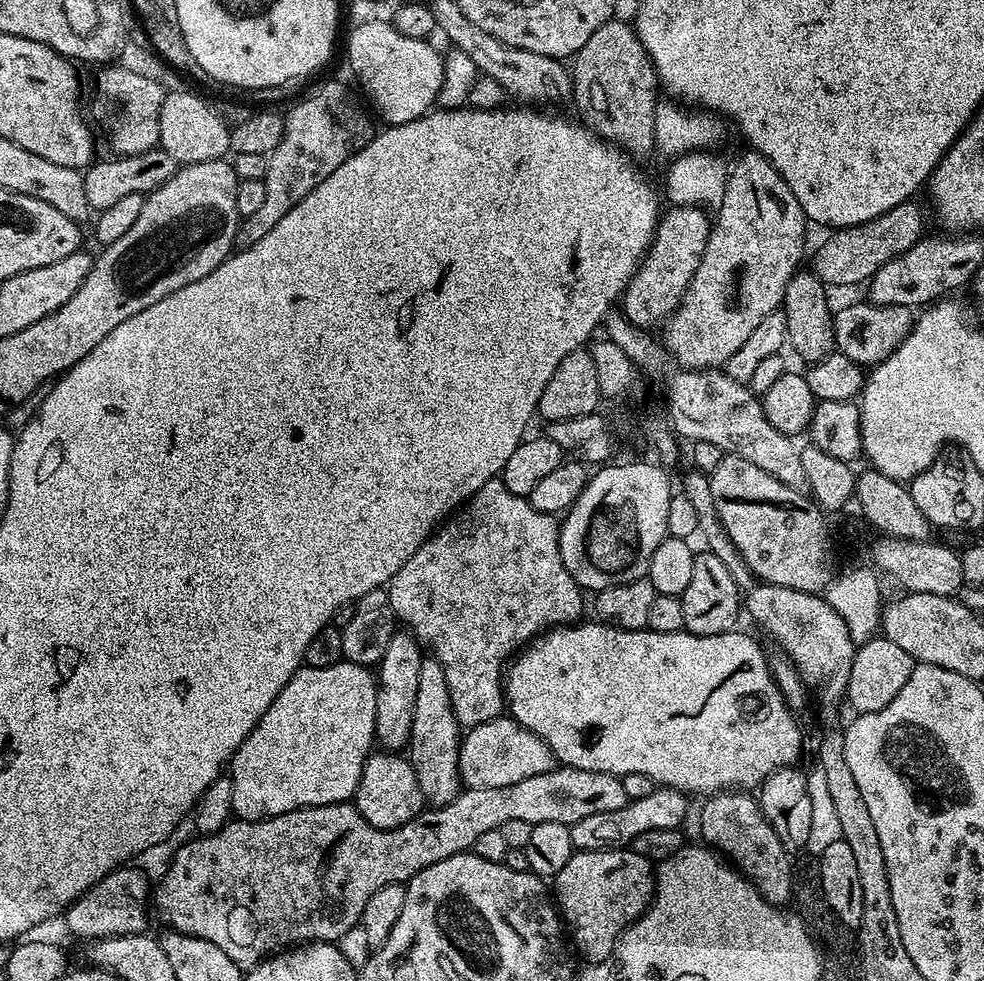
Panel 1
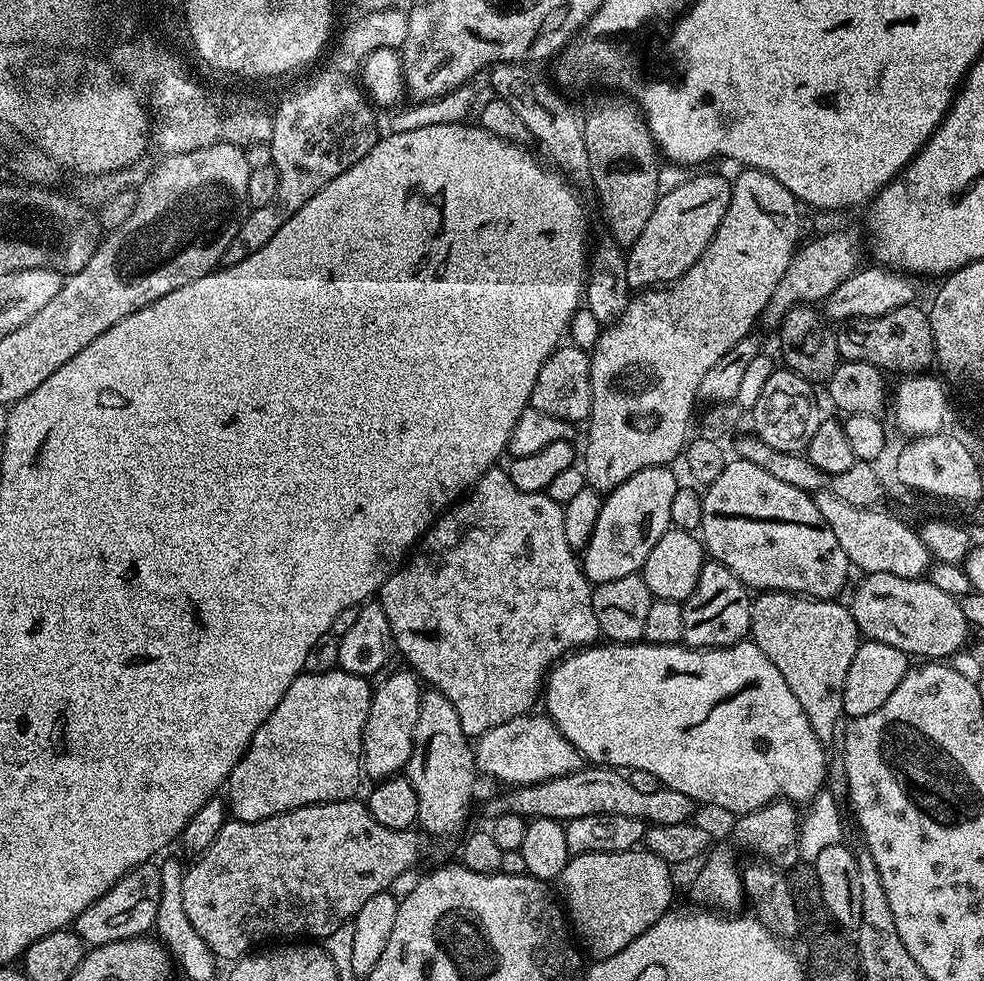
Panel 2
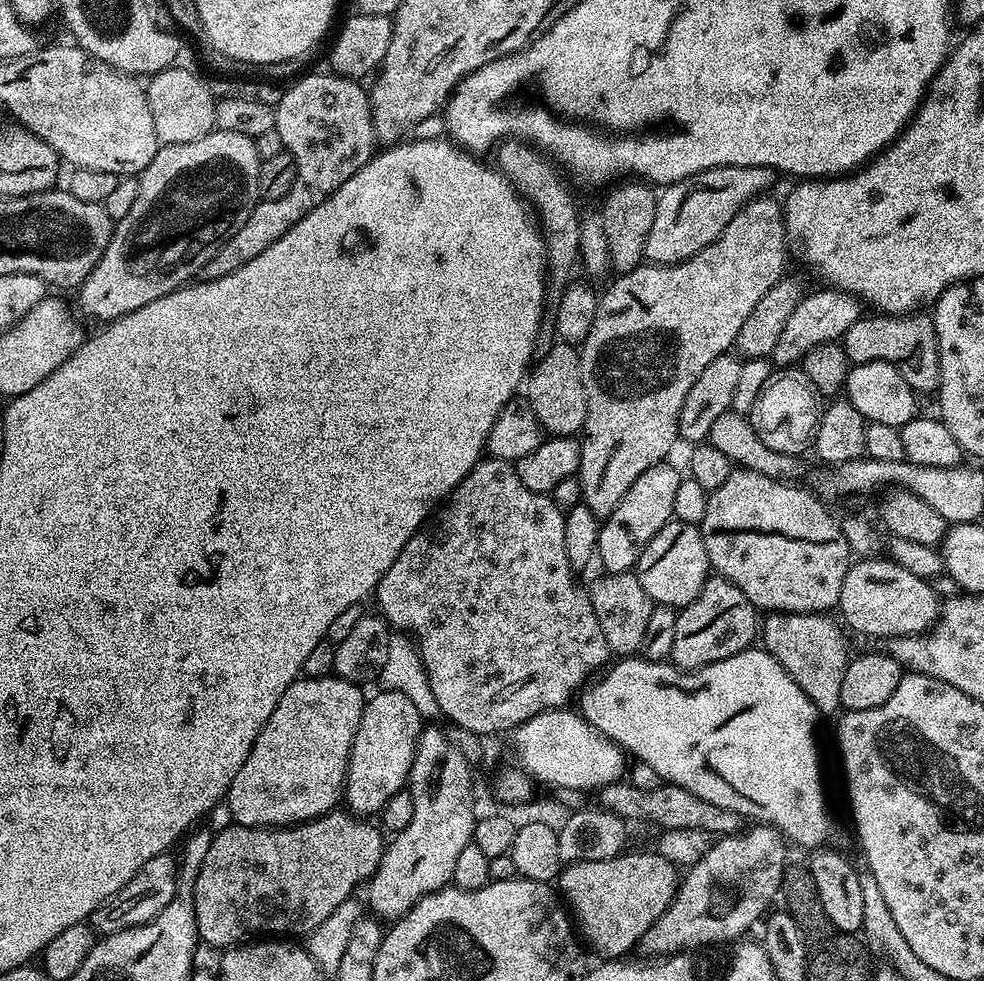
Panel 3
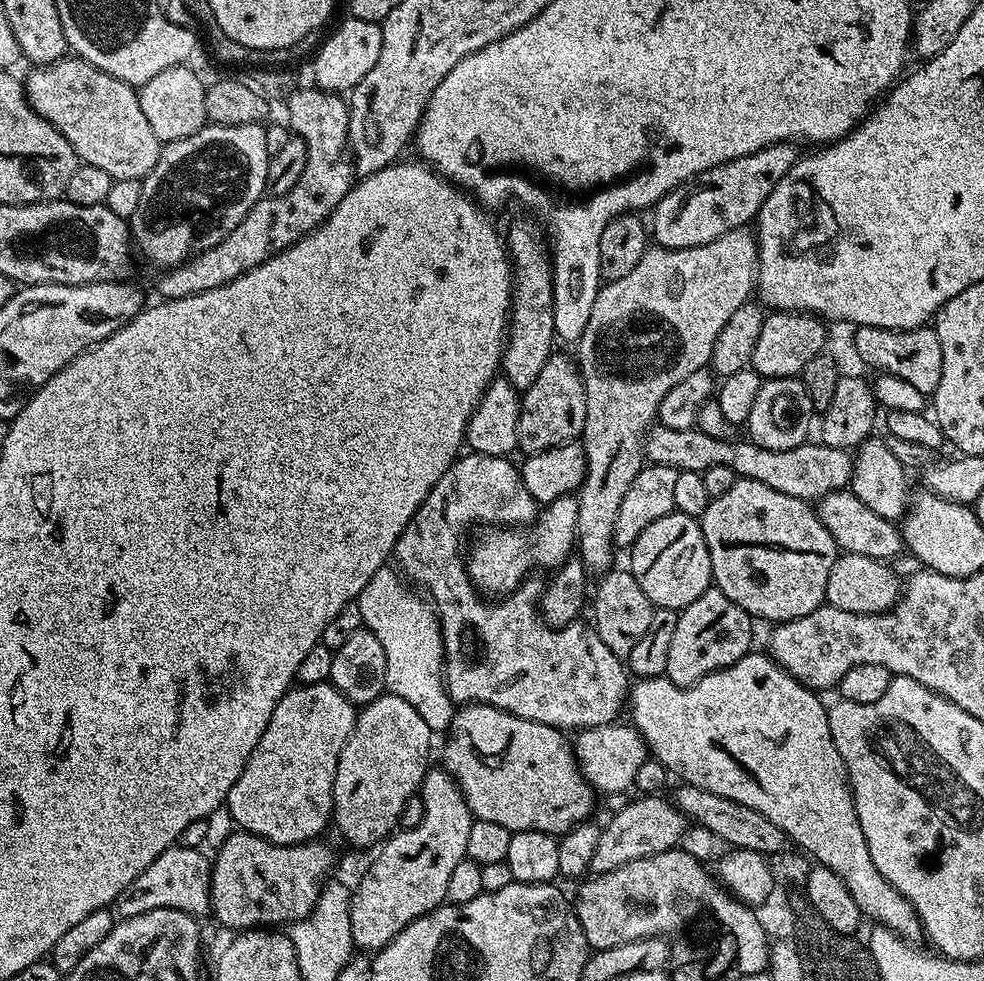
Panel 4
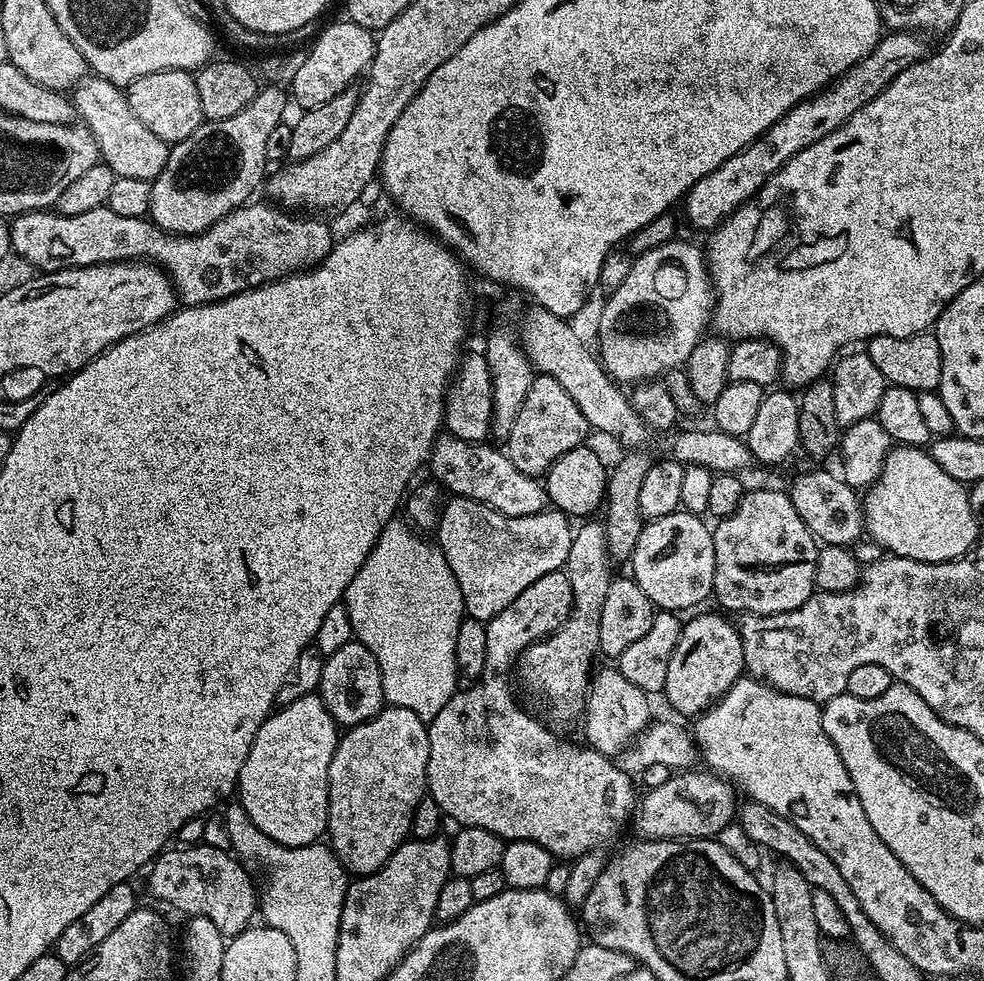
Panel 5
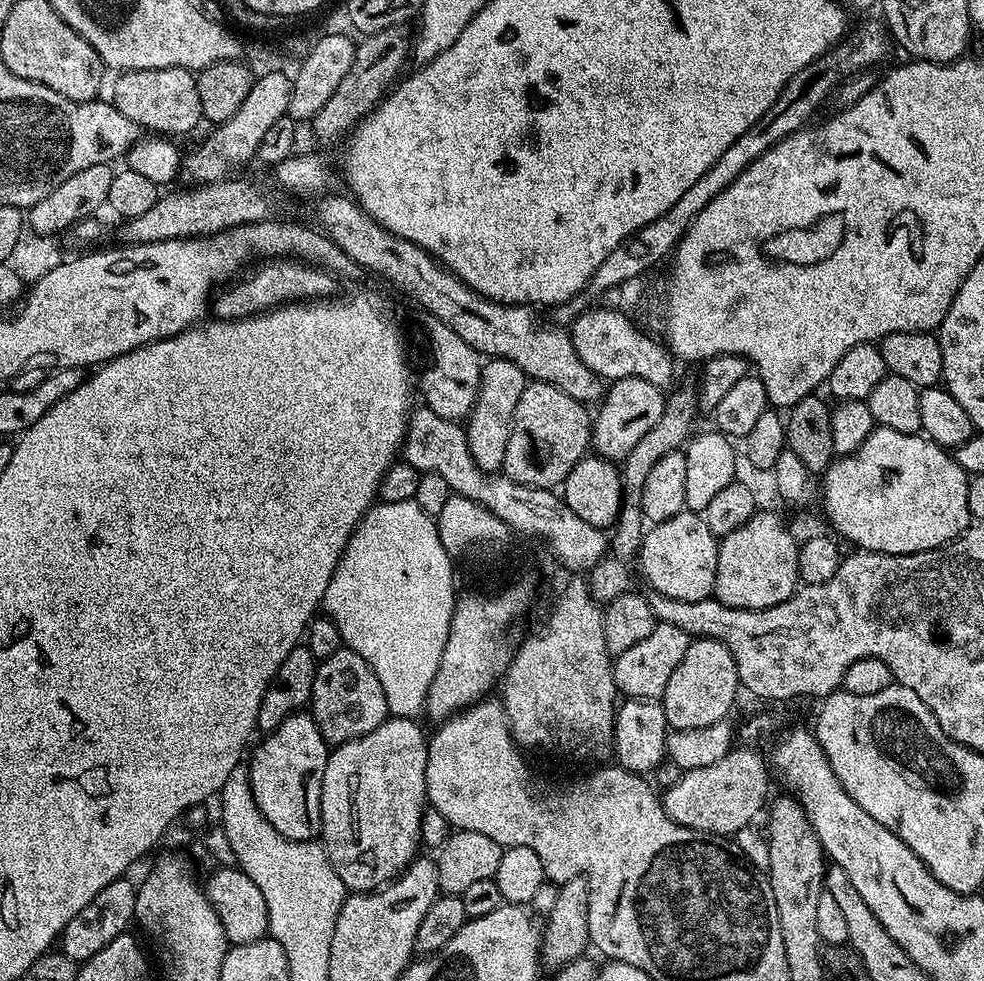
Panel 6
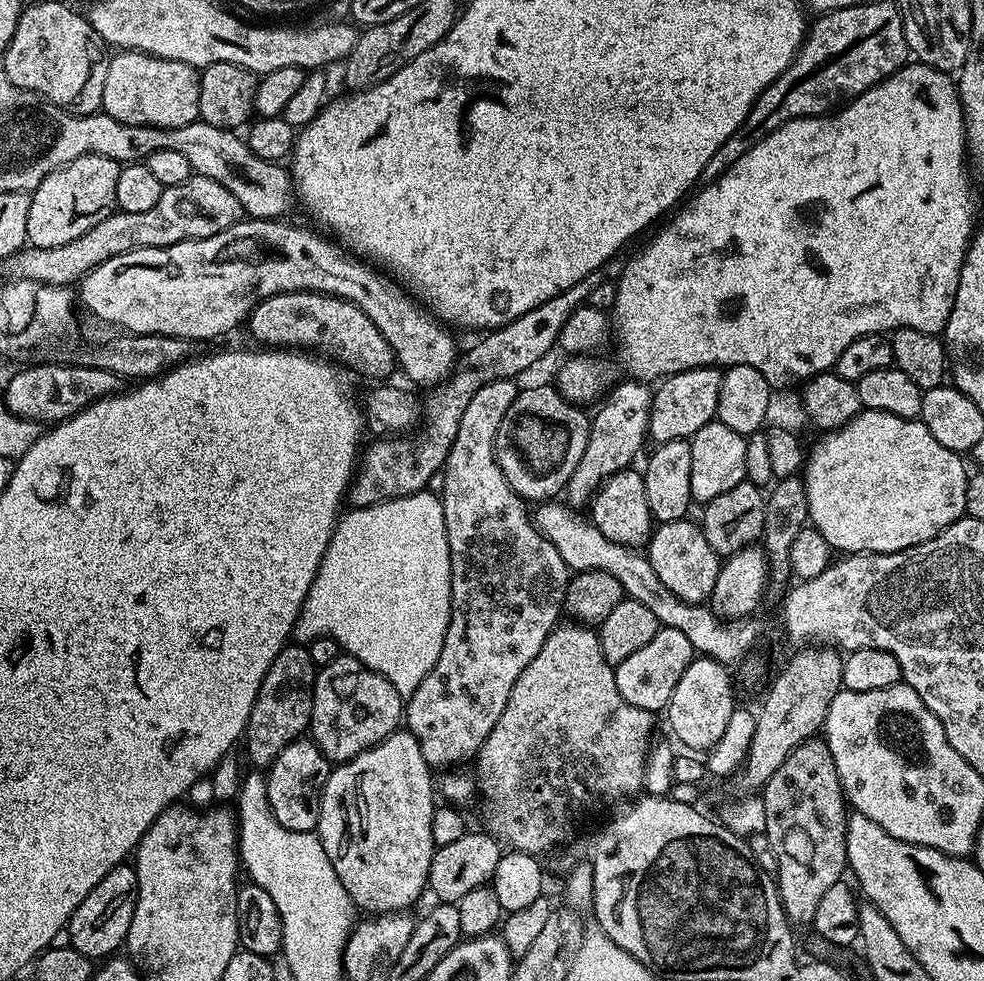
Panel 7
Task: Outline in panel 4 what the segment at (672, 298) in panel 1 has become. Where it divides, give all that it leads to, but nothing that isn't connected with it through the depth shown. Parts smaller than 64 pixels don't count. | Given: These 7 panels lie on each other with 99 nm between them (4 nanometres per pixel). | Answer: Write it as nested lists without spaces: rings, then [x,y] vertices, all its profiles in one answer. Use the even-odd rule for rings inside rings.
[[[792,142],[771,144],[754,154],[714,166],[695,177],[687,187],[681,186],[666,194],[651,209],[651,239],[661,248],[693,248],[714,242],[735,228],[751,225],[751,220],[753,223],[759,217],[766,198],[774,194],[774,186],[778,186],[796,164],[796,148]]]

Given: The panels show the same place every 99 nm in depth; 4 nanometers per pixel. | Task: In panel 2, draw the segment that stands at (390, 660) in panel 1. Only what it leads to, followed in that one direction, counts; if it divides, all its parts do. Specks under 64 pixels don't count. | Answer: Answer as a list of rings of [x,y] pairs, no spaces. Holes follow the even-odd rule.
[[[389,671],[383,677],[385,680],[380,685],[375,685],[370,702],[370,714],[366,718],[362,772],[365,777],[373,776],[371,779],[376,782],[386,780],[407,769],[408,759],[412,753],[414,730],[418,726],[420,713],[422,681],[415,672],[403,671]]]

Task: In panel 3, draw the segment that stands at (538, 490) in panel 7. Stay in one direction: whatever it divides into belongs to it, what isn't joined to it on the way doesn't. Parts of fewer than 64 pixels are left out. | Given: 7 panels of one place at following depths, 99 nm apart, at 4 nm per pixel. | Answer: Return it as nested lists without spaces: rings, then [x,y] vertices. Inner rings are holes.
[[[567,342],[553,343],[545,352],[548,353],[535,361],[527,377],[526,399],[534,410],[541,429],[549,437],[575,437],[583,429],[586,418],[586,390],[580,377],[580,353]]]

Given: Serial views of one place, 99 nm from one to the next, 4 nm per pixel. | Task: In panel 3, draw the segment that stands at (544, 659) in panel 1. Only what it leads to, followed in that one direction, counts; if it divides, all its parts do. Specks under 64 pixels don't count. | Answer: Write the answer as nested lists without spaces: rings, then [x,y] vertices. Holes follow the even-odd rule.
[[[753,646],[730,658],[722,658],[722,662],[714,662],[705,668],[695,670],[678,668],[671,662],[645,660],[639,655],[620,658],[615,662],[616,665],[613,663],[605,667],[602,675],[593,679],[579,693],[578,711],[590,726],[594,726],[606,738],[613,740],[629,757],[636,756],[632,758],[646,766],[651,766],[663,778],[665,784],[682,786],[682,790],[690,790],[690,794],[698,794],[698,798],[714,806],[734,810],[742,818],[753,816],[753,821],[770,824],[784,835],[785,841],[793,845],[794,843],[801,844],[802,847],[808,848],[807,850],[816,850],[829,843],[828,835],[832,832],[832,816],[828,813],[828,796],[824,793],[824,764],[820,761],[820,740],[816,737],[818,713],[816,707],[810,702],[810,698],[806,698],[806,694],[798,686],[798,682],[794,682],[794,678],[790,678],[790,674],[782,670],[782,666],[769,652],[764,651],[763,647]]]

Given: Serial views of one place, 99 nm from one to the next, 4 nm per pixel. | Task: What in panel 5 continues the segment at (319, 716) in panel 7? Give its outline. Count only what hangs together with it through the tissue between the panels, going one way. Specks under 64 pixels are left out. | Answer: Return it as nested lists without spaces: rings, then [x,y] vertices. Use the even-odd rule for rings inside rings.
[[[356,639],[342,646],[342,650],[325,659],[318,695],[341,729],[347,730],[376,716],[385,707],[386,701],[374,654],[370,654],[370,650],[366,650],[366,646],[362,646]]]

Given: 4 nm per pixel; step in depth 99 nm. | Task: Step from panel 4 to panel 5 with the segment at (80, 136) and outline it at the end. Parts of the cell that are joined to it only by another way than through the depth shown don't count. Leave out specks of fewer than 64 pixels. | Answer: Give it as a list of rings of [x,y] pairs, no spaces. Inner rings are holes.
[[[85,78],[76,85],[70,96],[72,107],[75,108],[77,116],[87,124],[100,147],[103,163],[110,166],[115,176],[126,178],[142,178],[153,181],[157,174],[166,166],[169,145],[158,138],[130,110],[126,102],[126,96],[117,85],[109,80],[99,78]]]

